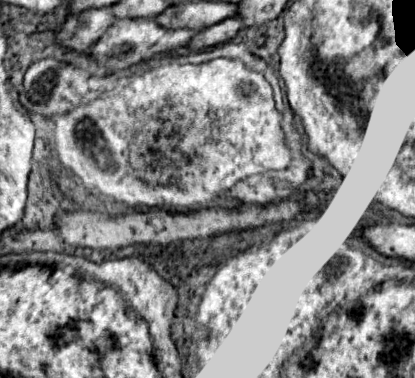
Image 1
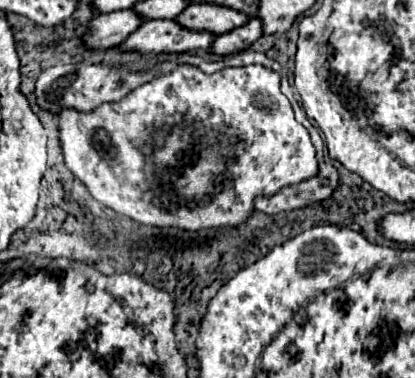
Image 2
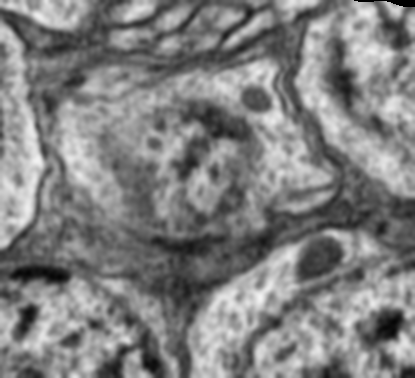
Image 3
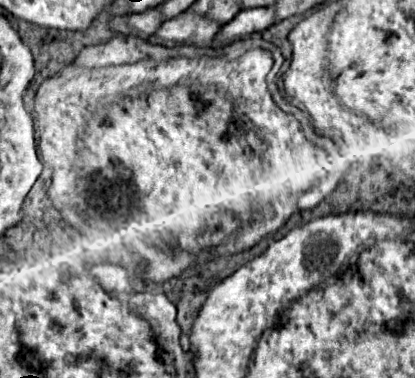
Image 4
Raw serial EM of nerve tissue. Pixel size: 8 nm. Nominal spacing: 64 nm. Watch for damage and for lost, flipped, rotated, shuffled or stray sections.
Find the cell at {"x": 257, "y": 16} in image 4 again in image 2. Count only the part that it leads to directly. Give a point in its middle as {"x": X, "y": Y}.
{"x": 229, "y": 43}

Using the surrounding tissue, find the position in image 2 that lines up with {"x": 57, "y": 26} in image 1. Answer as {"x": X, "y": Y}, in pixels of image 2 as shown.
{"x": 65, "y": 36}

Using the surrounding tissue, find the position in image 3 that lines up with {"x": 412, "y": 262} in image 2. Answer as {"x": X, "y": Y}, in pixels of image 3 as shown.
{"x": 413, "y": 264}

